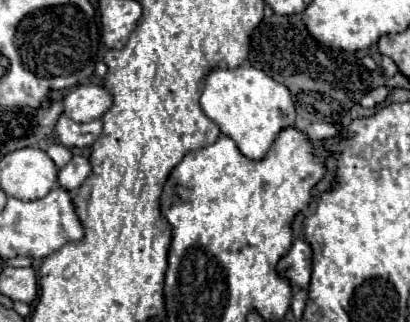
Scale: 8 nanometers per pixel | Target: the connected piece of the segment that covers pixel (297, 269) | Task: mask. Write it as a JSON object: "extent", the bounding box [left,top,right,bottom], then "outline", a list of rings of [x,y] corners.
{"extent":[278,238,312,288],"outline":[[[298,238],[290,252],[282,258],[278,264],[280,274],[292,282],[298,284],[300,288],[308,288],[310,284],[310,274],[312,274],[312,248],[306,242],[306,238]]]}

